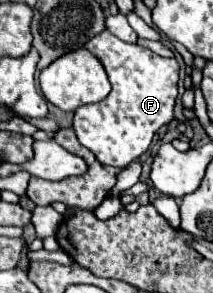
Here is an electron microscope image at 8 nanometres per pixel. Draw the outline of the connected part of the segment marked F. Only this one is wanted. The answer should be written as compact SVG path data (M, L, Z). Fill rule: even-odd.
M109 30L93 36L85 48L105 66L111 92L95 106L81 106L75 112L73 128L79 142L89 148L101 164L125 168L149 148L157 130L173 120L179 64L175 58L161 58L139 44L127 44Z

